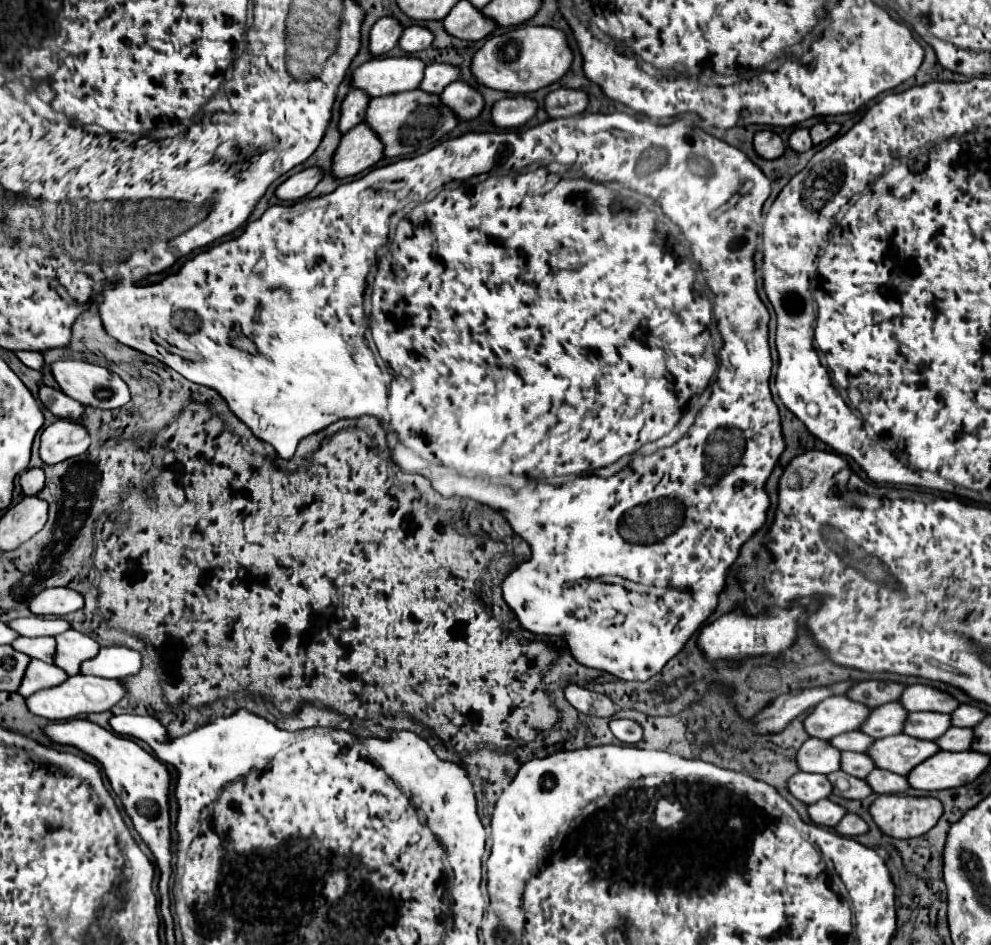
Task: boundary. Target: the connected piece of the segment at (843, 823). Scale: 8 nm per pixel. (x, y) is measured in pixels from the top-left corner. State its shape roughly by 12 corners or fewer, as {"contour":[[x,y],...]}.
{"contour":[[846,814],[834,830],[842,836],[868,832],[856,814]]}

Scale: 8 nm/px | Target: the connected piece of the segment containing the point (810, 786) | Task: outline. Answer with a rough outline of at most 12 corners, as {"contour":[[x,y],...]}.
{"contour":[[796,772],[788,790],[804,804],[832,794],[822,774]]}

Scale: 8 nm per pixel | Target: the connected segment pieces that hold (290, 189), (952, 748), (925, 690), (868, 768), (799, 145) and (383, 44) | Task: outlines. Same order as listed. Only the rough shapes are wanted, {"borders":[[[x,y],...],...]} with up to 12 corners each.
{"borders":[[[318,168],[292,174],[276,188],[276,198],[296,202],[320,182]],[[950,728],[936,744],[946,752],[970,748],[972,728]],[[924,684],[904,688],[906,712],[952,714],[958,702]],[[842,752],[840,770],[866,778],[874,762],[860,752]],[[796,128],[788,138],[794,152],[812,148],[812,140],[806,128]],[[380,18],[370,30],[368,52],[392,50],[404,28],[394,18]]]}

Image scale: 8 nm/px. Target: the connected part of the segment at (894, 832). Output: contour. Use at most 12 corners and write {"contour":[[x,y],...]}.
{"contour":[[878,796],[870,806],[890,838],[936,826],[942,804],[926,796]]}

